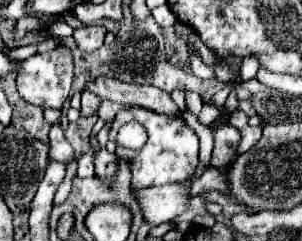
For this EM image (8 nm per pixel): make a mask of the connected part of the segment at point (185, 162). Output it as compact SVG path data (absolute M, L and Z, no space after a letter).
M126 106L118 112L114 126L110 130L110 140L116 140L116 134L122 124L126 122L140 122L146 128L148 140L140 150L130 150L124 146L116 146L116 154L130 162L132 170L132 188L146 188L146 186L162 186L174 182L186 182L194 176L198 166L198 136L192 128L186 126L180 118L168 118L164 114L150 114L150 110L138 110L138 106Z

